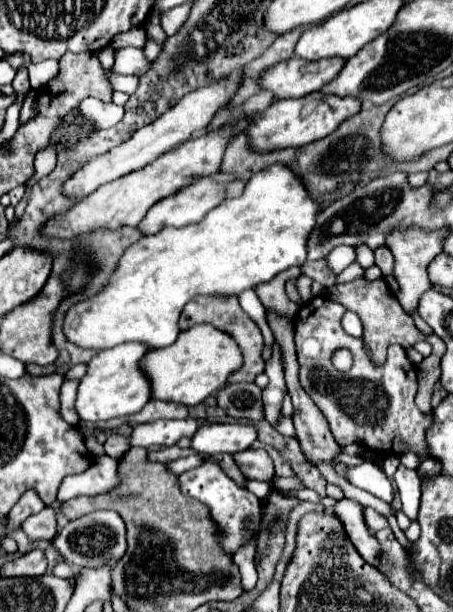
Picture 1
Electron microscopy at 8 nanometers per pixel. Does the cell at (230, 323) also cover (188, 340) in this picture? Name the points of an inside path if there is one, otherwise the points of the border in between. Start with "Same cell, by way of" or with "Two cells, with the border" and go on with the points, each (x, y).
Two cells, with the border (181, 331), (186, 331), (189, 327), (193, 327), (193, 325), (210, 323), (217, 327), (217, 329), (229, 333), (237, 342)

